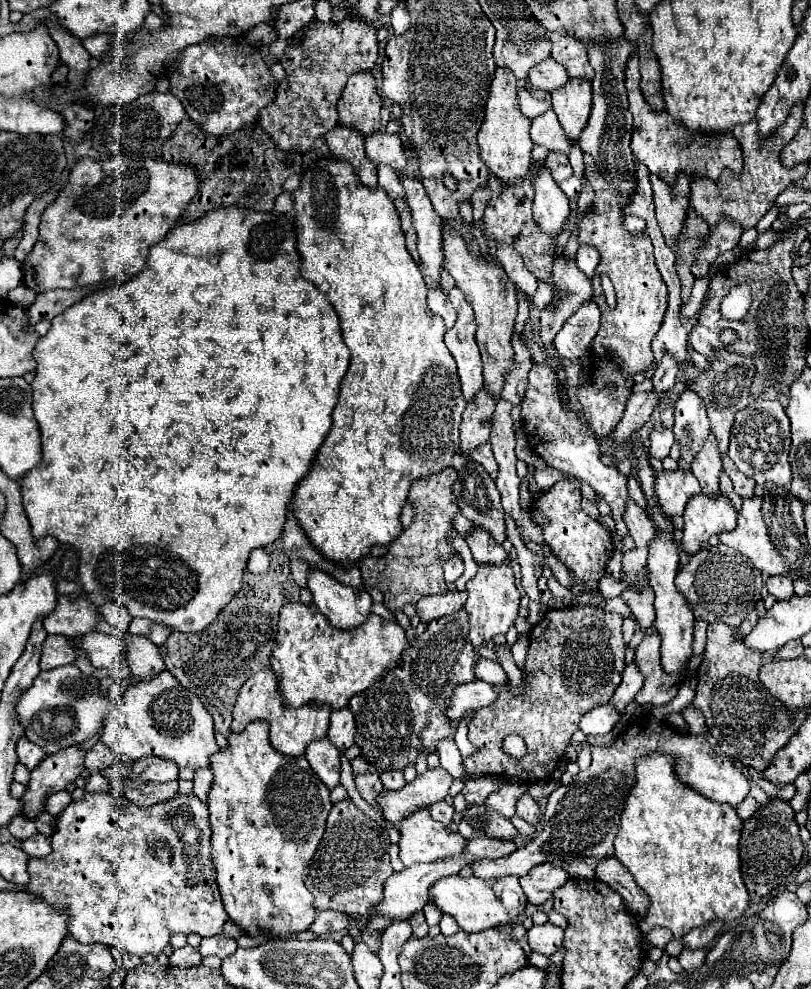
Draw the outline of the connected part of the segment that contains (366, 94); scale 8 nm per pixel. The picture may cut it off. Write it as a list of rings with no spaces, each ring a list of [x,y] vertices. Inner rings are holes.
[[[356,73],[348,79],[344,93],[338,101],[340,125],[362,133],[364,137],[372,133],[386,131],[390,113],[382,105],[376,93],[376,83],[372,73]]]

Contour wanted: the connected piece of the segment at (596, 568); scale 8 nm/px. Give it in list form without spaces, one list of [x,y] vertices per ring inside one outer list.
[[[558,481],[532,503],[530,511],[534,521],[542,525],[544,541],[552,547],[552,553],[574,573],[576,585],[572,587],[572,593],[580,593],[584,587],[596,591],[598,579],[606,569],[606,561],[614,551],[614,543],[612,535],[582,511],[580,489],[572,481]]]

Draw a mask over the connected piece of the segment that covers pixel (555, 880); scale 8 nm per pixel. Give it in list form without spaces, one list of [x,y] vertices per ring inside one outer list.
[[[542,863],[536,865],[528,875],[520,877],[520,885],[528,897],[528,903],[542,905],[552,897],[556,889],[560,889],[560,885],[566,885],[568,879],[570,873],[566,873],[564,869],[552,863]]]

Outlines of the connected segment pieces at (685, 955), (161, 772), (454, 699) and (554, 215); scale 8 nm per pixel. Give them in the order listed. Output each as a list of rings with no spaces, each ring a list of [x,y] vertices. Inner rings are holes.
[[[684,949],[678,955],[678,963],[686,971],[694,971],[694,969],[698,969],[704,963],[704,957],[706,957],[706,951],[704,949]]]
[[[142,757],[142,759],[134,761],[132,771],[126,777],[132,777],[136,781],[136,785],[142,785],[144,781],[164,783],[164,781],[178,779],[178,771],[180,769],[174,761],[160,759],[160,757]]]
[[[470,681],[470,683],[458,685],[452,693],[446,716],[450,721],[456,721],[459,724],[466,716],[468,709],[488,707],[496,701],[496,697],[498,697],[496,687],[486,681]]]
[[[534,163],[534,167],[530,171],[534,173],[534,219],[544,233],[548,233],[550,237],[556,239],[556,235],[560,233],[560,229],[570,213],[570,201],[564,195],[564,191],[556,185],[556,181],[552,181],[552,175],[548,173],[544,163]]]

